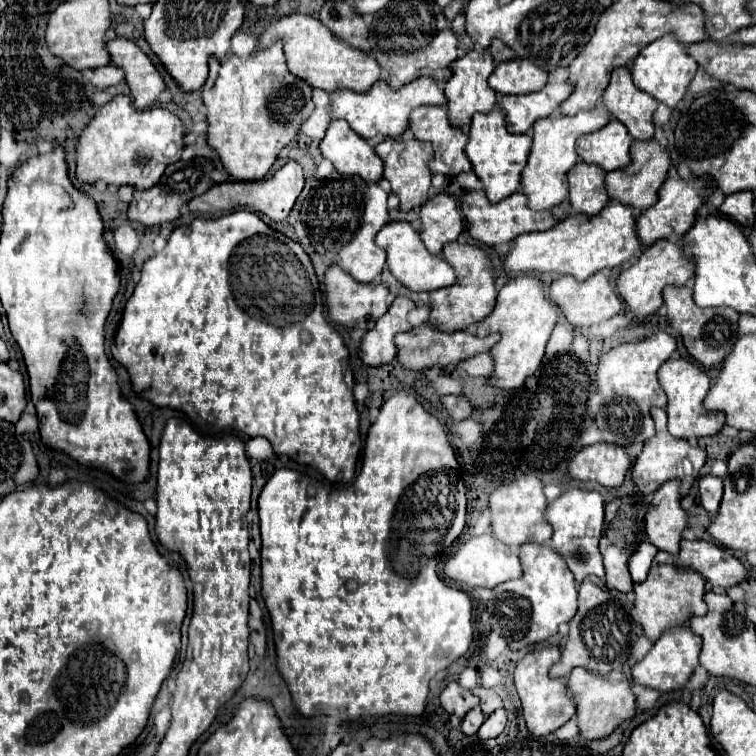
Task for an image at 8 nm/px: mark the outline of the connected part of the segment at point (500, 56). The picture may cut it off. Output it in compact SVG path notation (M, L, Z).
M495 39L495 41L493 41L493 45L491 45L491 53L493 53L495 63L517 59L517 55L513 53L513 49L509 49L509 47L507 47L503 41L499 41L499 39Z

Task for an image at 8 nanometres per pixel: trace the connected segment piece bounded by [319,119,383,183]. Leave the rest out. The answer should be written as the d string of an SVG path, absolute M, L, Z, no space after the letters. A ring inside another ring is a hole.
M343 119L331 121L329 131L319 147L321 155L329 159L343 175L359 175L363 181L373 183L383 177L383 161L375 155L373 147Z

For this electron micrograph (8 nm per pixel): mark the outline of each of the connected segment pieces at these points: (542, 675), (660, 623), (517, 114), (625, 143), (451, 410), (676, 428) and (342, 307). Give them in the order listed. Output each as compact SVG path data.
M543 647L537 651L527 653L515 667L515 687L521 699L523 719L527 723L527 729L535 737L543 737L565 725L575 715L575 703L567 693L567 687L561 679L549 677L549 667L557 663L561 657L559 647Z
M653 563L649 575L643 583L633 585L635 601L631 617L637 625L643 627L643 633L649 641L657 641L667 627L685 625L693 615L705 615L707 605L703 601L705 595L705 581L699 573L689 569L679 569L671 565L657 565Z
M547 83L541 91L527 95L505 95L499 105L505 113L509 133L527 133L537 119L549 117L571 95L569 83Z
M611 119L603 129L577 139L577 155L585 163L615 171L629 165L631 141L627 127L621 121Z
M449 395L449 397L441 397L441 405L447 409L447 413L451 415L453 421L463 421L471 415L471 403L463 397L463 395Z
M671 359L665 361L659 367L659 385L665 391L669 403L667 403L667 415L669 415L669 433L679 439L691 439L691 437L709 437L717 435L719 429L725 425L725 415L719 411L705 411L703 399L709 391L709 377L691 361L685 359Z
M331 265L325 273L325 295L327 295L327 311L331 321L349 327L349 329L373 329L377 319L387 313L389 309L389 291L381 283L363 285L357 283L349 273L345 273L341 267Z

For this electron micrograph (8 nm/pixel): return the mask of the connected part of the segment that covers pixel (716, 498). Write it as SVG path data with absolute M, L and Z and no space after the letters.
M713 475L701 477L699 479L699 495L701 495L701 505L709 513L715 513L719 509L721 497L723 497L723 481Z

